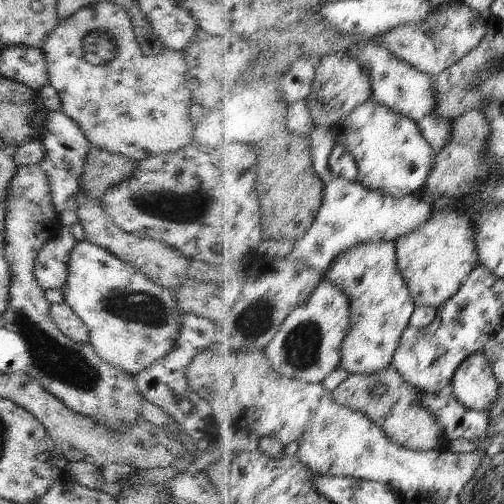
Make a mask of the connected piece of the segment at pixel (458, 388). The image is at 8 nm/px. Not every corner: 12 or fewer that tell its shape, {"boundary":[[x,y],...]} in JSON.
{"boundary":[[484,351],[468,356],[454,378],[457,398],[488,412],[499,382]]}

